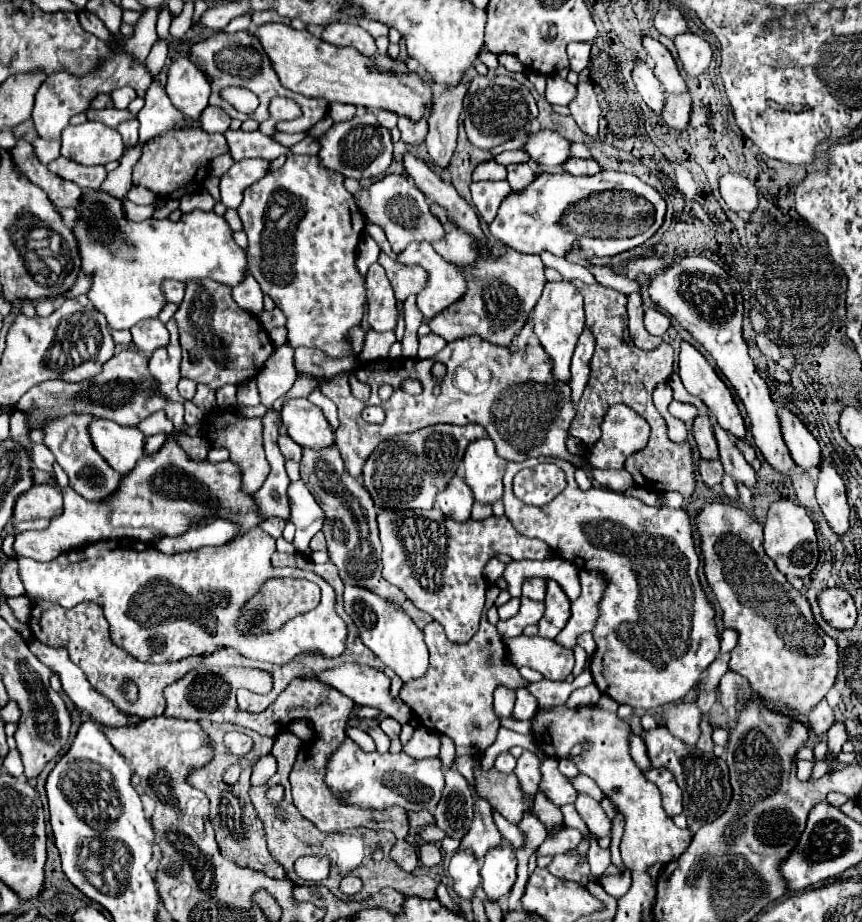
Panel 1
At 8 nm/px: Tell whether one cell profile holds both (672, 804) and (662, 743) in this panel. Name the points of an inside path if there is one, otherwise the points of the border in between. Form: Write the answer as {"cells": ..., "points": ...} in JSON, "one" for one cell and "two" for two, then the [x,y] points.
{"cells":"two","points":[[652,767],[665,769],[673,774],[679,788],[682,790],[683,812]]}

